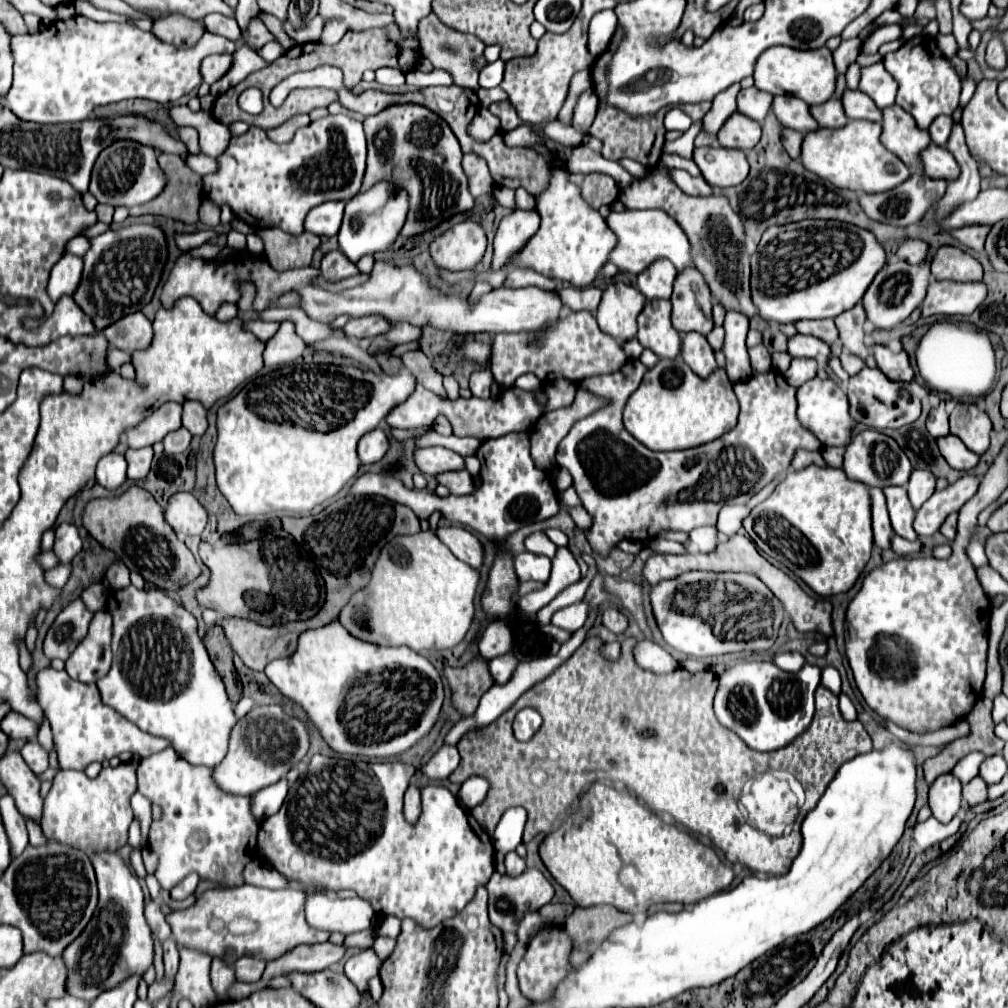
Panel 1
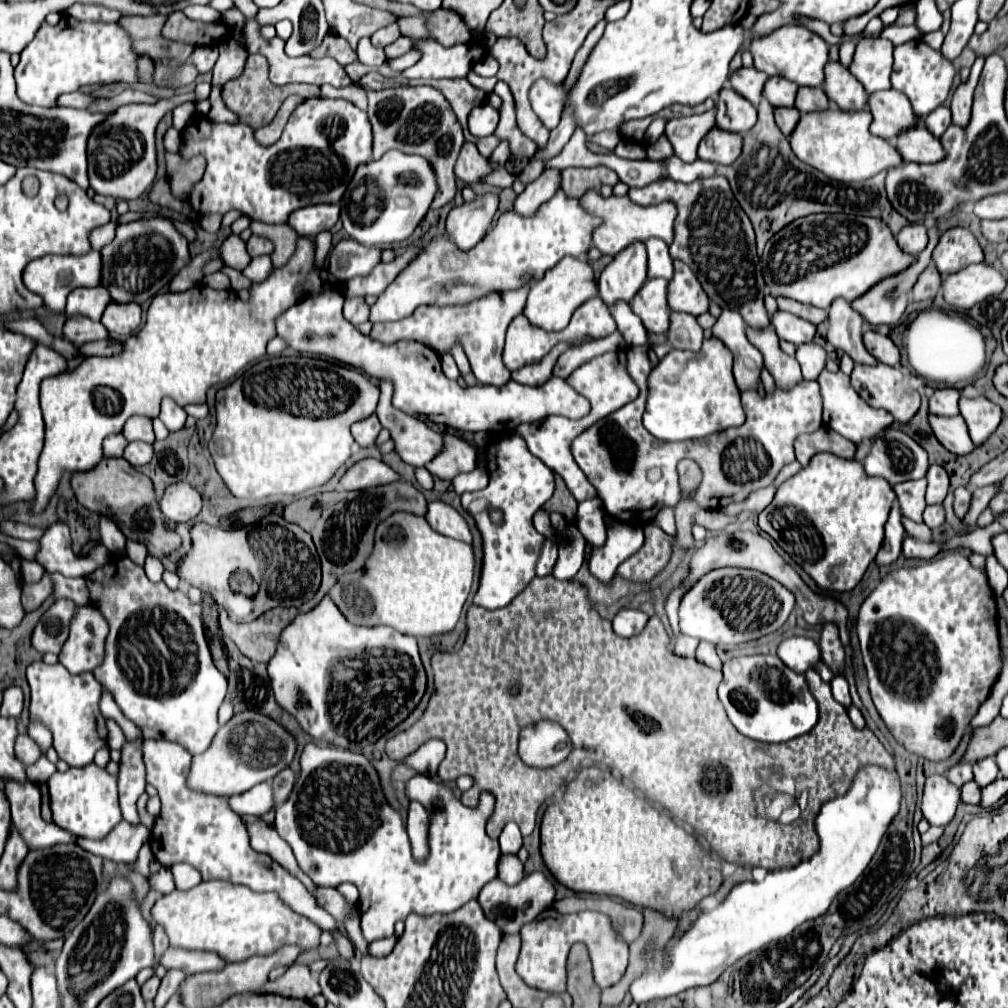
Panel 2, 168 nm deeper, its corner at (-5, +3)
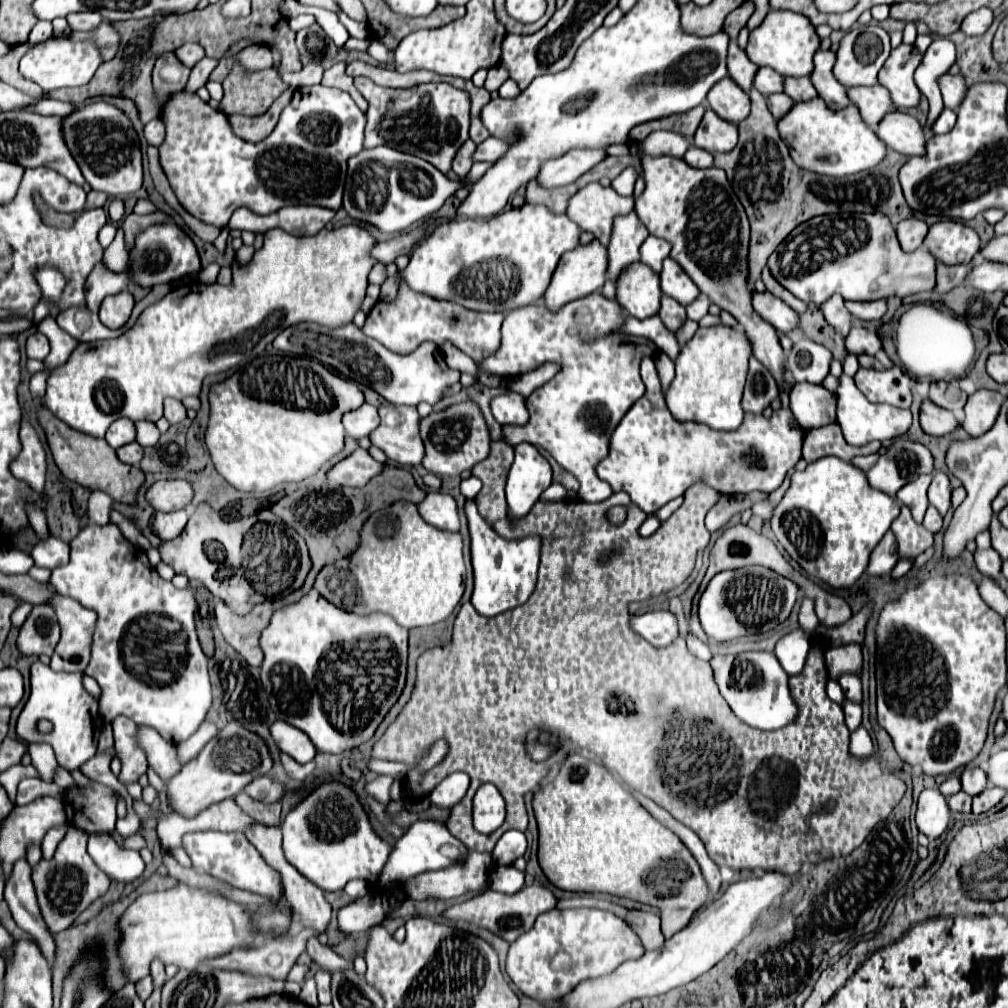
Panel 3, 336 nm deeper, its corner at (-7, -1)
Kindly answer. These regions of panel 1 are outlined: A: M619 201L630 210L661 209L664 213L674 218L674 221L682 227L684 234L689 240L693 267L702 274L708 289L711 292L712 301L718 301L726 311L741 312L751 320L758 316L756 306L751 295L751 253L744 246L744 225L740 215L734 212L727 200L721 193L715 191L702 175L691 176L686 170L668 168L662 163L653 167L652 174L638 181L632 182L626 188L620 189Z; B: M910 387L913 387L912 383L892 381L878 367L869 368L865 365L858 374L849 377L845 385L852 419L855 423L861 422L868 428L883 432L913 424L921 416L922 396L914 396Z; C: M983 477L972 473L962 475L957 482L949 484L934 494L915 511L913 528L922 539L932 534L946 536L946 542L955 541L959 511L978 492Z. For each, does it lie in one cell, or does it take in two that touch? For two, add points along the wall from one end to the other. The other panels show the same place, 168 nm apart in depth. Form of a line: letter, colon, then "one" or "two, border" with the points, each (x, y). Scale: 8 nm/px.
A: two, border (669, 168), (668, 176), (686, 193), (710, 195), (715, 191)
B: one
C: two, border (958, 513), (953, 511), (941, 523), (938, 529), (939, 533)

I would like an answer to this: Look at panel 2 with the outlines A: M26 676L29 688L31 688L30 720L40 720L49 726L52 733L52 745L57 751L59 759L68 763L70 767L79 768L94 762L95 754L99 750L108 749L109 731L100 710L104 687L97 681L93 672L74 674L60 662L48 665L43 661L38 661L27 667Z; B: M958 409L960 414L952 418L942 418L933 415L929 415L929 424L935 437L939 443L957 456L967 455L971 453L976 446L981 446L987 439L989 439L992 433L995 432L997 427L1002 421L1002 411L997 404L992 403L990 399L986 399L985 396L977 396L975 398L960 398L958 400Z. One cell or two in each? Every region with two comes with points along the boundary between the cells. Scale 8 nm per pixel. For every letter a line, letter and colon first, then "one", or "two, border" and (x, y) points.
A: one
B: two, border (961, 414), (970, 440), (975, 446)

